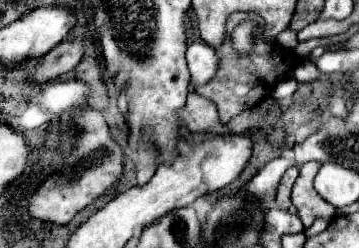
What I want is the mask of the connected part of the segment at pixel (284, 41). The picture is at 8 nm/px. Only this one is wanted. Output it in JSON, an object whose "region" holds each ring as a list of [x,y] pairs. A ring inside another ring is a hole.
{"region":[[[288,27],[276,37],[276,42],[283,49],[294,50],[298,45],[297,33]]]}

